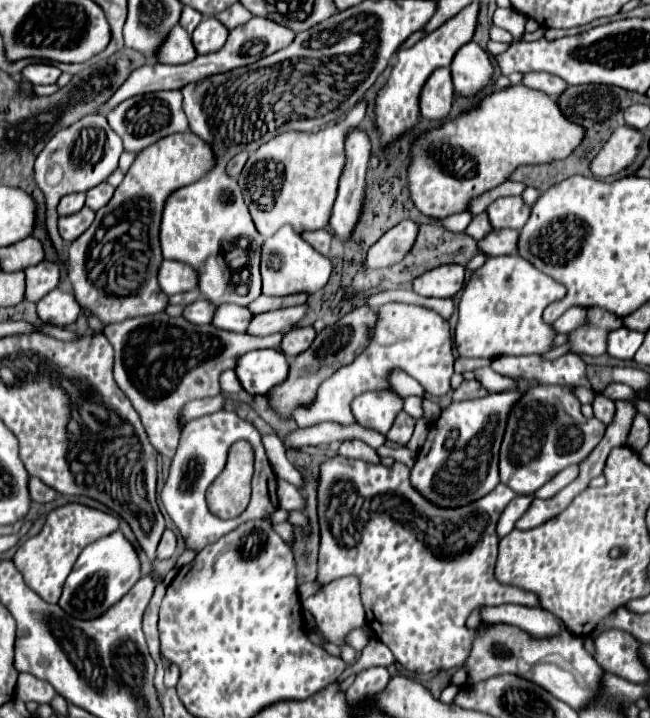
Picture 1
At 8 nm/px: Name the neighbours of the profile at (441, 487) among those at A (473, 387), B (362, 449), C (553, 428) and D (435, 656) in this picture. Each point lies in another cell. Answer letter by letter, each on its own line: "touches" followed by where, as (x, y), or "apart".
A: touches (471, 399)
B: apart
C: touches (504, 434)
D: touches (446, 505)

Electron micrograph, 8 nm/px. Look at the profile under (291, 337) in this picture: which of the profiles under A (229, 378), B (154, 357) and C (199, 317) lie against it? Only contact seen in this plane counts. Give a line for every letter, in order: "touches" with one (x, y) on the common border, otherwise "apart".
A: apart
B: touches (281, 341)
C: apart

